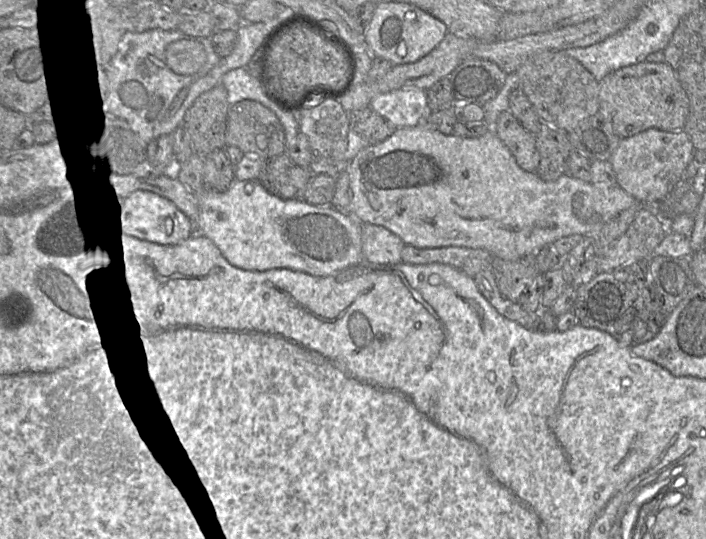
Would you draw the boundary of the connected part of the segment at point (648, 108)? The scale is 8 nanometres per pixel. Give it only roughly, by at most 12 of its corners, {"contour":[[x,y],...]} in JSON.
{"contour":[[640,62],[599,82],[621,139],[683,130],[688,97],[672,67]]}

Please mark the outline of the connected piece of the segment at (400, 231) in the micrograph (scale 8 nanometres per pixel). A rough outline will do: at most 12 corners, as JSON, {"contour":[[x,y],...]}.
{"contour":[[394,129],[348,214],[514,261],[641,205],[517,164],[493,129]]}

